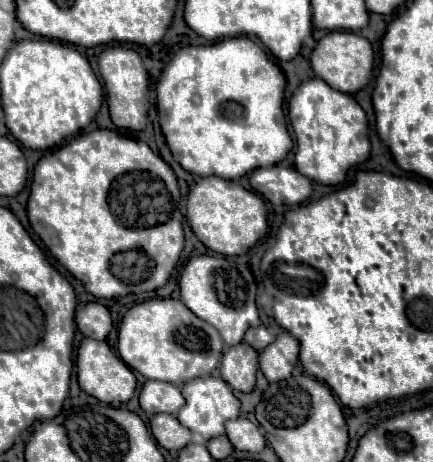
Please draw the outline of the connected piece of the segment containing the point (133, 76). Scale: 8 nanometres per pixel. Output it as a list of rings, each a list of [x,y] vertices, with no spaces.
[[[113,46],[99,54],[99,74],[105,80],[107,86],[107,104],[111,112],[111,120],[119,128],[127,130],[143,130],[147,120],[147,88],[149,88],[149,76],[143,68],[141,56],[131,48]]]

